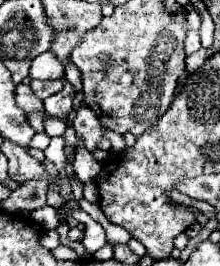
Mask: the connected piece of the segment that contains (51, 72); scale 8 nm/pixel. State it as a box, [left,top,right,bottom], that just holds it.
[29,52,63,80]

